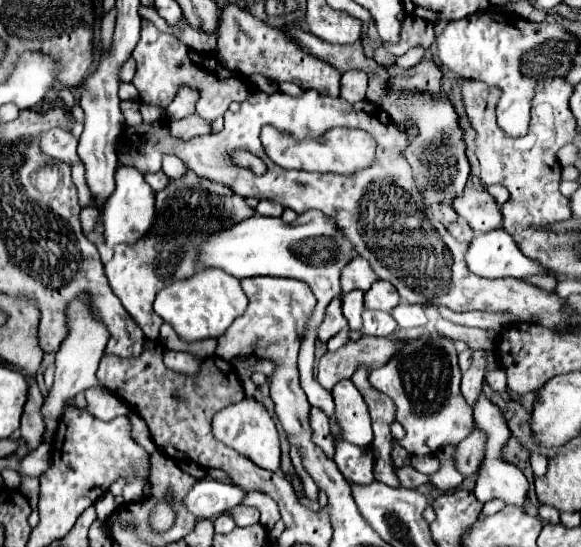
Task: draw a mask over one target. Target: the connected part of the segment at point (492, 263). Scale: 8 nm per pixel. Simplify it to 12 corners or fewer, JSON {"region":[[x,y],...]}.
{"region":[[504,231],[476,235],[466,261],[472,273],[560,277],[528,259]]}

